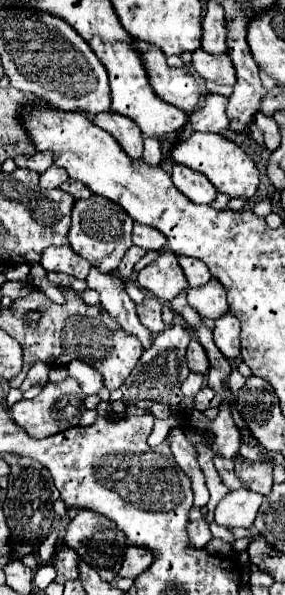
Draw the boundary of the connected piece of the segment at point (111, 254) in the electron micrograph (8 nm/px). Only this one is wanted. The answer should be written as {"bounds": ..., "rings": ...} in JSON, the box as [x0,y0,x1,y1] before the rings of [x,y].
{"bounds":[69,195,133,273],"rings":[[[91,195],[89,199],[75,201],[73,213],[71,213],[71,231],[69,231],[69,245],[73,251],[81,257],[85,257],[91,265],[101,269],[103,273],[113,273],[123,259],[125,251],[131,247],[131,231],[133,231],[133,219],[119,207],[117,203]]]}

